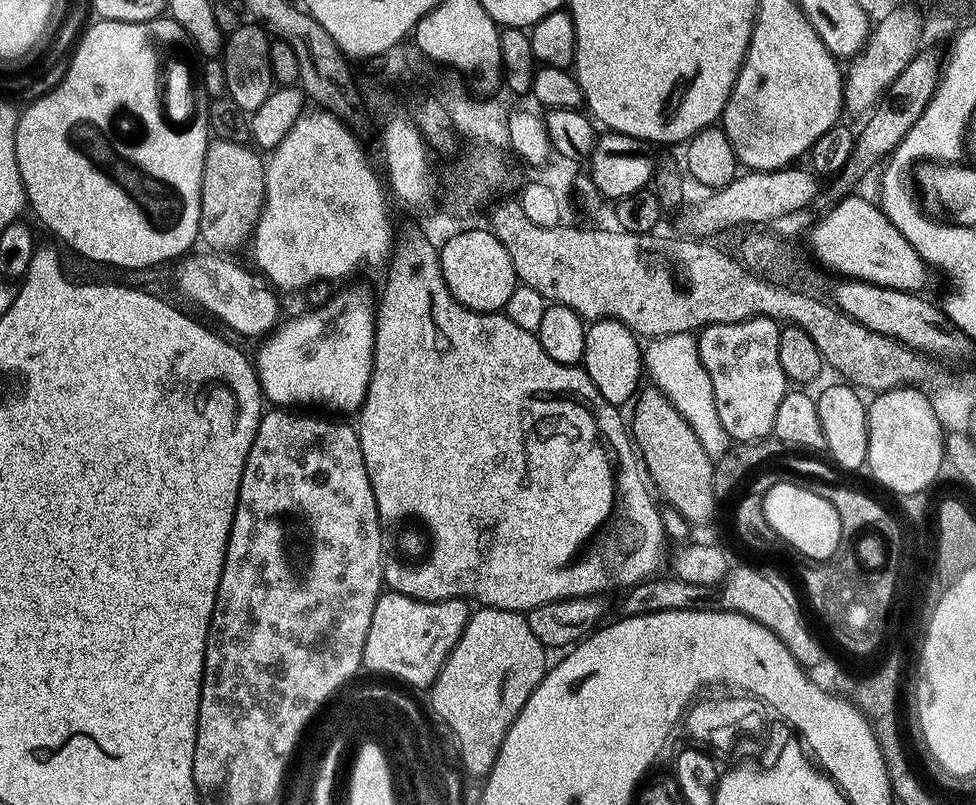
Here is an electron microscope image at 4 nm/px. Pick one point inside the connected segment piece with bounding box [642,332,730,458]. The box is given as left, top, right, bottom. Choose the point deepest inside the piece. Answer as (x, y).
(673, 362)

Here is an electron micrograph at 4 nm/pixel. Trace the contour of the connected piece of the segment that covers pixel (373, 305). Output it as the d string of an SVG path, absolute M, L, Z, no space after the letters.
M344 288L333 294L329 301L320 307L313 307L311 310L305 310L301 316L296 316L293 320L285 319L283 323L279 325L263 341L265 343L257 350L256 356L254 352L254 367L256 370L256 377L260 380L260 390L265 401L268 400L269 405L272 406L300 406L296 404L325 404L328 408L337 408L340 412L352 412L355 413L364 404L366 398L366 390L368 389L368 383L372 377L372 359L374 358L374 342L376 341L376 310L378 304L372 296L364 288Z

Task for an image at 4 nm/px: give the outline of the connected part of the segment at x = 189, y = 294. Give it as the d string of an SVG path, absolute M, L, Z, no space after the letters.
M216 252L205 253L191 253L179 261L176 286L181 296L210 312L242 336L260 336L259 338L262 338L269 335L279 325L282 318L280 306L275 296L277 293L271 287L266 288L267 283L259 275L256 277L240 265L220 257L223 255Z

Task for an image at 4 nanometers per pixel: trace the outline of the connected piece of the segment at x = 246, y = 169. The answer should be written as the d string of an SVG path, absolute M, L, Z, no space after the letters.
M213 139L204 155L200 191L200 235L212 250L240 248L249 243L264 205L265 161L255 147Z

